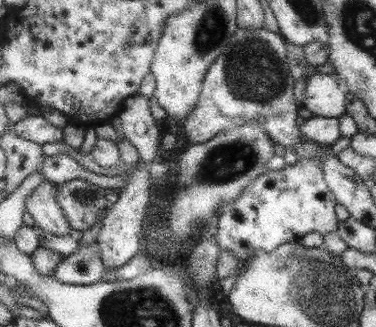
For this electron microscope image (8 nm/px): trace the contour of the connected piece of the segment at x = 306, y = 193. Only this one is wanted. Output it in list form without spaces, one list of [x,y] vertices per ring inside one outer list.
[[[317,157],[299,158],[293,165],[285,165],[281,170],[265,171],[257,180],[248,184],[248,188],[235,199],[225,204],[221,215],[216,219],[215,240],[221,250],[230,250],[244,266],[255,250],[271,252],[285,243],[298,242],[303,236],[317,233],[324,238],[338,230],[339,220],[335,215],[336,197],[329,190],[324,177],[324,166]]]

